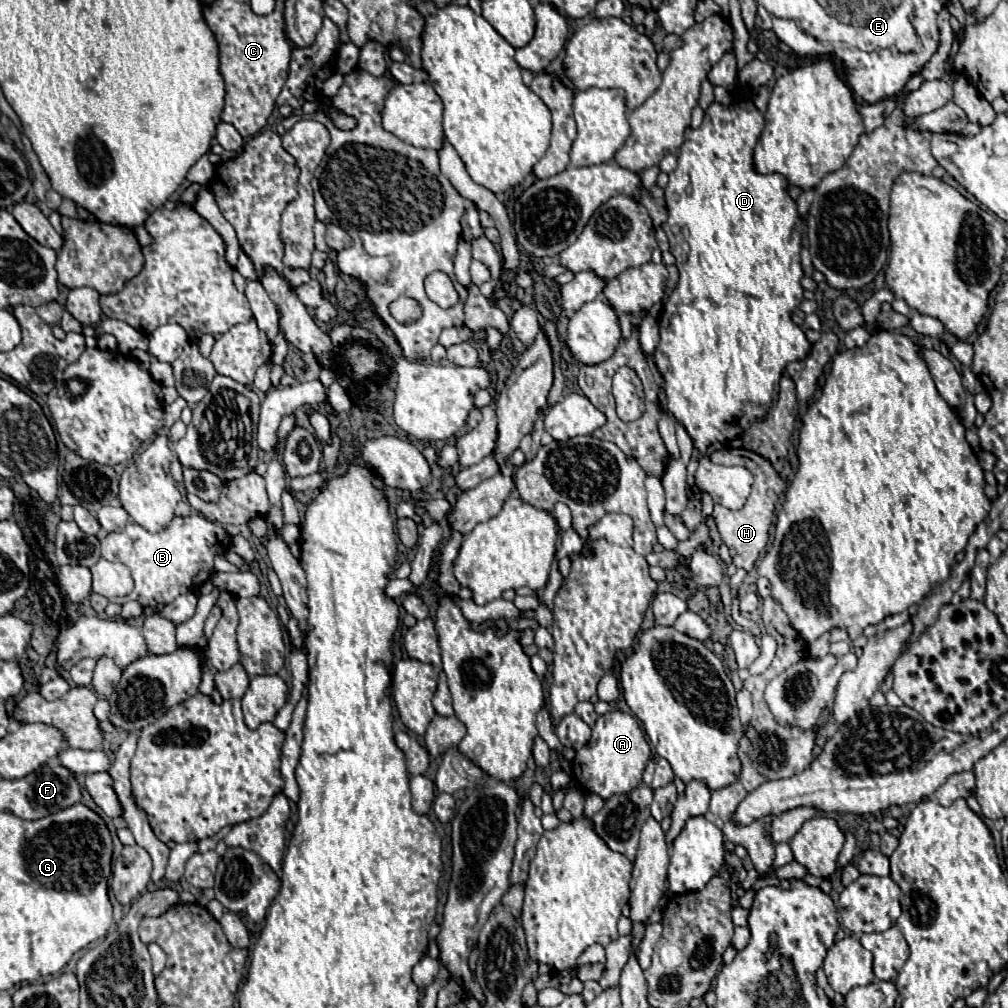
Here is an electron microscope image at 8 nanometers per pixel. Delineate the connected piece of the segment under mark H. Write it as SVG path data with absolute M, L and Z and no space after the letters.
M725 446L717 452L713 452L711 456L711 462L715 464L741 464L745 466L751 474L753 474L753 486L751 486L751 494L745 502L745 506L741 510L729 510L725 506L715 506L713 508L713 518L715 518L715 524L719 528L719 534L721 534L721 540L725 542L725 546L729 548L729 554L731 554L731 562L737 566L737 568L745 568L747 572L755 566L755 560L757 556L765 550L767 542L769 542L769 526L773 522L773 516L775 516L775 504L779 500L779 496L775 494L773 488L777 488L777 484L781 482L779 474L775 472L775 468L771 466L769 460L765 460L763 456L751 452L751 450L745 450L745 448L731 448L731 446Z

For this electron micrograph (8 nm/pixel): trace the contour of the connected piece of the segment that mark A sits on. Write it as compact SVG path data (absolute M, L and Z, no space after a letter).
M611 710L597 718L591 740L587 742L585 748L577 750L577 756L571 766L573 780L577 780L583 786L583 790L595 792L607 800L615 794L623 794L629 792L631 788L637 788L641 784L641 774L649 758L651 748L649 742L645 740L641 724L627 712Z

